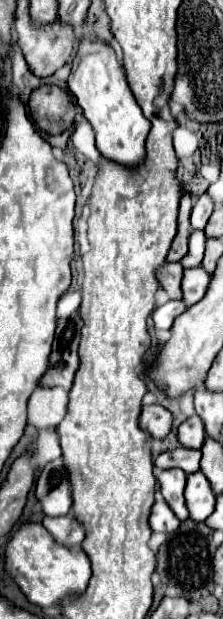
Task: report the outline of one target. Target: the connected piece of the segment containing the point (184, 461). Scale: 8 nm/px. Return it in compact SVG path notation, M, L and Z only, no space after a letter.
M177 447L177 449L173 449L173 451L161 453L161 455L155 459L155 467L159 467L159 469L179 467L179 469L183 469L185 473L197 473L197 471L199 471L199 461L201 461L201 451Z

